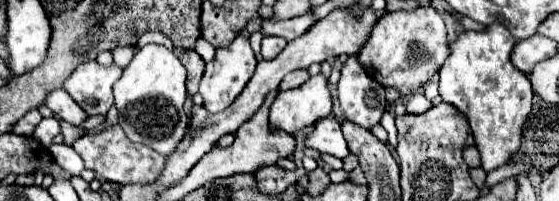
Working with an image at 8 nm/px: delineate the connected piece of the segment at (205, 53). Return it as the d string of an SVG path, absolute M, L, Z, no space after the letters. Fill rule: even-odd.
M204 39L196 41L194 51L196 51L204 61L212 61L212 59L214 59L214 47L212 47L208 41L204 41Z

